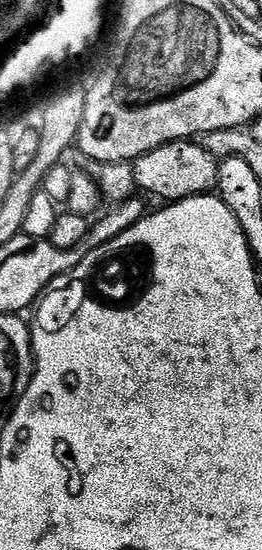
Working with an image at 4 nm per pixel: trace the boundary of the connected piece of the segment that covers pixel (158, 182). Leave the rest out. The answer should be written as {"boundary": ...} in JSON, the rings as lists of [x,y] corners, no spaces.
{"boundary":[[[198,142],[163,144],[131,161],[132,177],[141,193],[149,192],[164,200],[160,202],[175,202],[211,193],[219,182],[220,163],[218,157],[207,152]]]}

